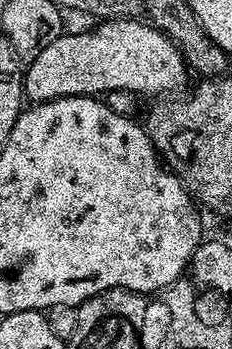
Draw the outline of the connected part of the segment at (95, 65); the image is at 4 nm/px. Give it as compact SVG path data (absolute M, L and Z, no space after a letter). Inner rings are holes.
M114 18L99 22L91 31L78 31L75 35L63 33L58 36L56 41L49 43L44 49L40 49L40 53L35 59L29 60L28 66L24 71L24 95L31 104L46 103L49 99L60 99L63 95L88 95L91 97L101 96L101 91L135 91L138 95L158 95L161 91L178 91L186 83L186 73L188 74L188 66L186 60L182 58L181 52L178 51L177 45L171 41L168 36L155 27L151 27L149 23L139 19L122 19Z

